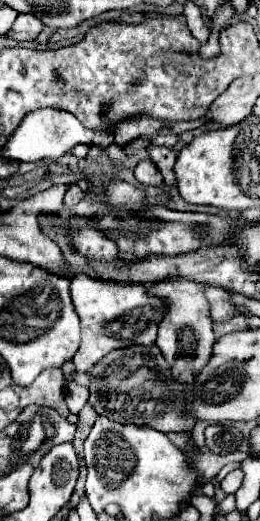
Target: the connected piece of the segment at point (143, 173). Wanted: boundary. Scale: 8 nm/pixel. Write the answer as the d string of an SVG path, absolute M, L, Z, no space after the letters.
M141 160L135 168L135 178L143 184L143 186L161 186L163 178L161 172L157 170L157 166L153 166L151 160Z

